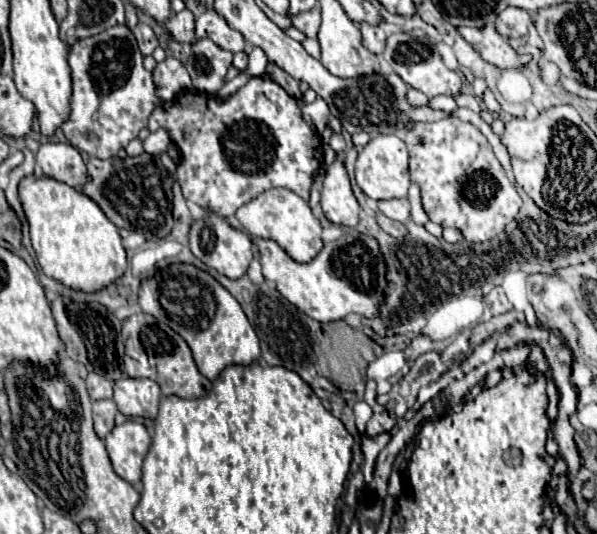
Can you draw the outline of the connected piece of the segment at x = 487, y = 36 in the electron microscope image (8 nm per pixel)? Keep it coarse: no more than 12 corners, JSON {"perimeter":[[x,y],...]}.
{"perimeter":[[493,26],[459,28],[487,62],[517,68],[529,56],[517,56],[509,40]]}

